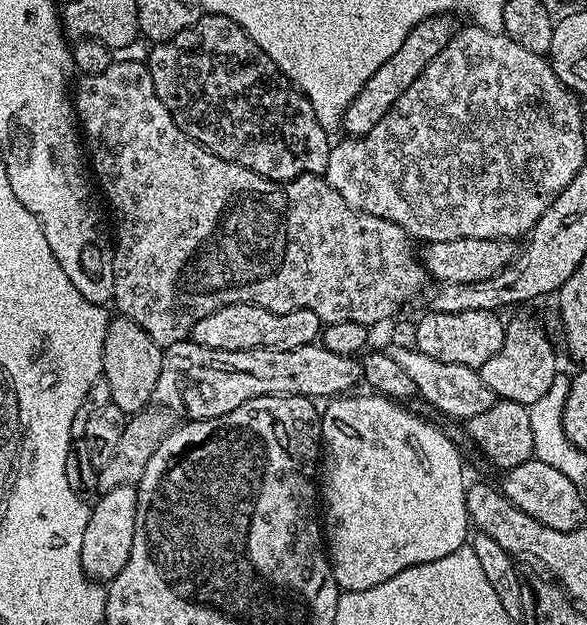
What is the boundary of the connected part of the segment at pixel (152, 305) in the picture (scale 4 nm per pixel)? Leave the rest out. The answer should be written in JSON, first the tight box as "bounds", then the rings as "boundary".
{"bounds":[73,61,429,348],"boundary":[[[113,61],[100,75],[84,75],[79,81],[79,88],[76,91],[74,88],[73,91],[73,110],[77,116],[78,126],[81,128],[82,138],[85,140],[86,150],[89,152],[89,167],[97,180],[98,190],[105,203],[107,198],[107,203],[115,214],[115,235],[113,231],[115,256],[113,257],[111,299],[119,310],[116,312],[122,318],[131,319],[137,325],[141,325],[141,329],[145,329],[145,333],[153,337],[158,347],[165,348],[174,343],[184,342],[190,336],[193,325],[201,321],[201,317],[209,317],[209,313],[217,313],[217,309],[225,309],[225,305],[234,303],[257,305],[273,313],[309,309],[309,313],[317,313],[319,322],[323,325],[337,321],[357,321],[371,329],[374,328],[374,323],[385,322],[386,324],[392,317],[398,316],[399,306],[409,302],[410,299],[417,298],[422,293],[423,286],[429,283],[427,271],[417,258],[416,244],[407,231],[393,221],[385,221],[376,215],[366,215],[364,211],[354,210],[344,201],[341,193],[337,193],[337,189],[327,184],[323,175],[302,175],[296,179],[290,179],[287,183],[275,183],[272,179],[261,177],[241,165],[217,157],[212,151],[205,150],[200,143],[194,143],[171,120],[169,109],[161,105],[161,97],[157,97],[153,89],[153,77],[149,73],[146,62],[116,63]]]}

